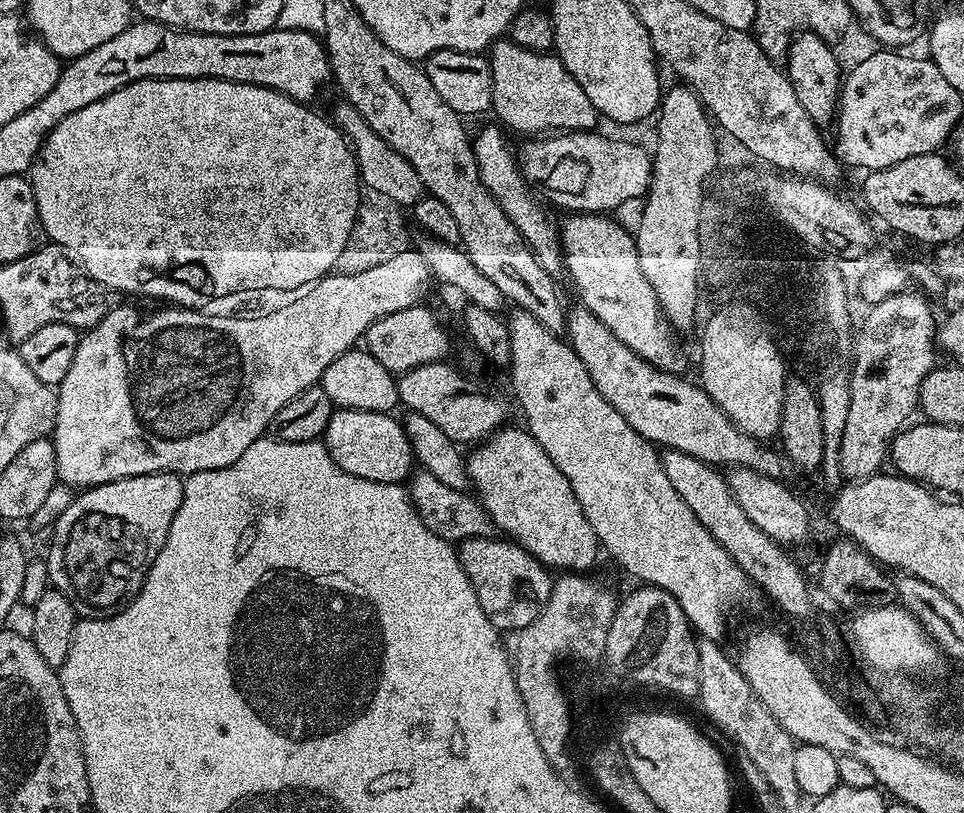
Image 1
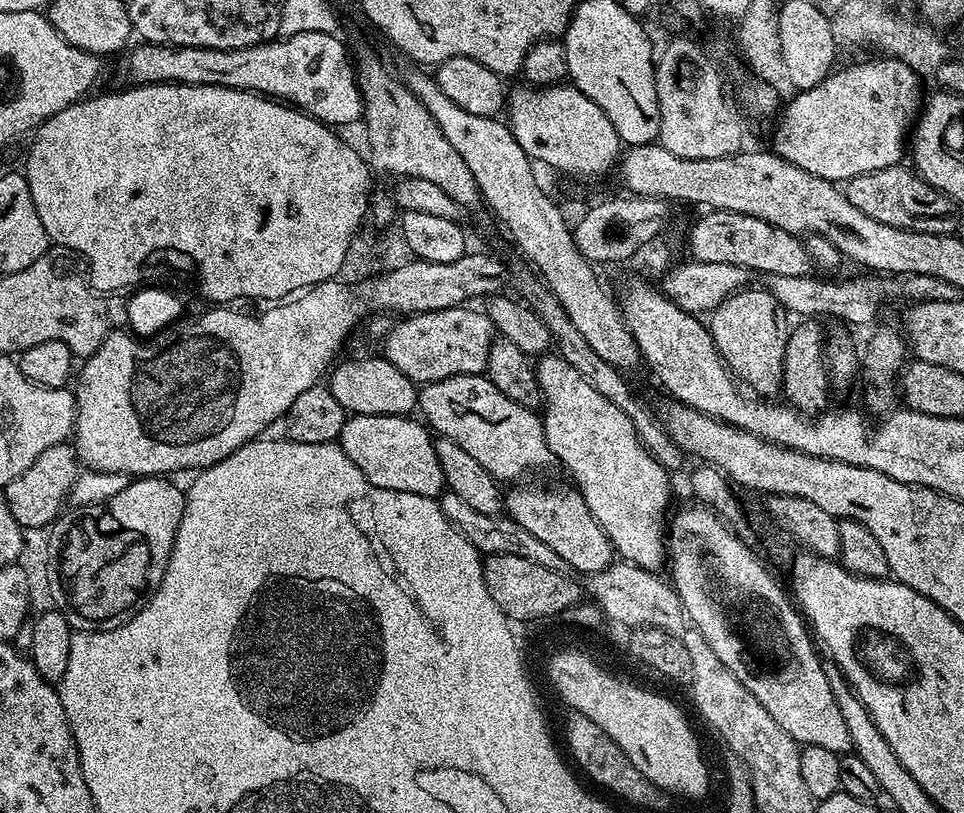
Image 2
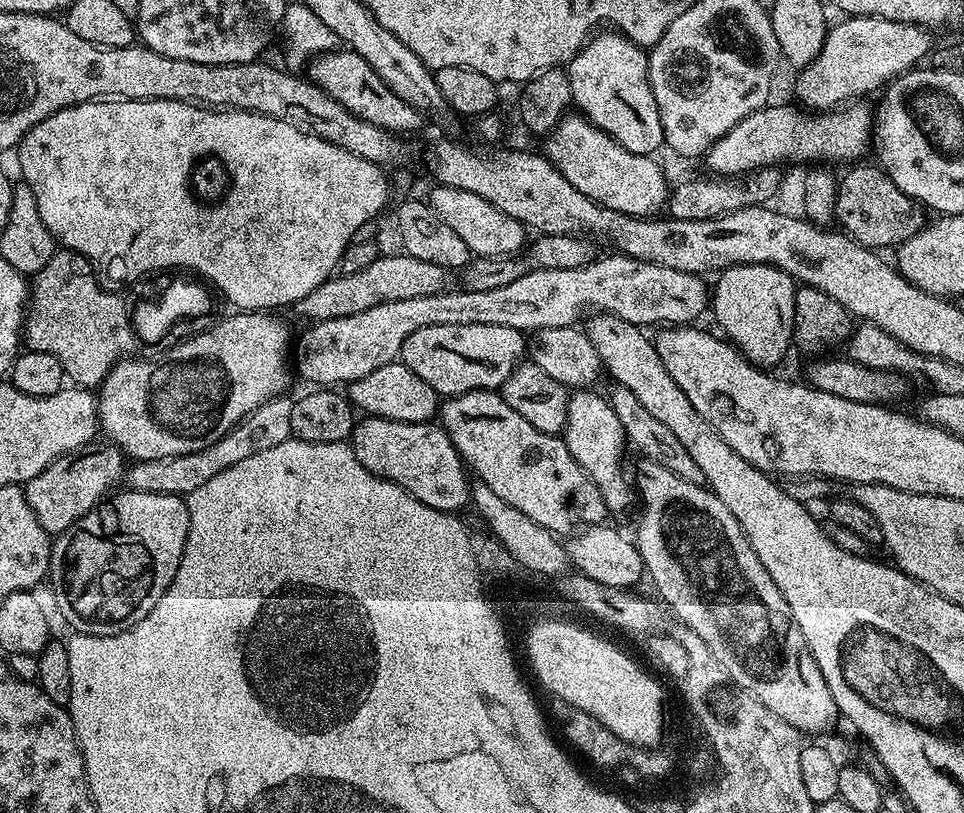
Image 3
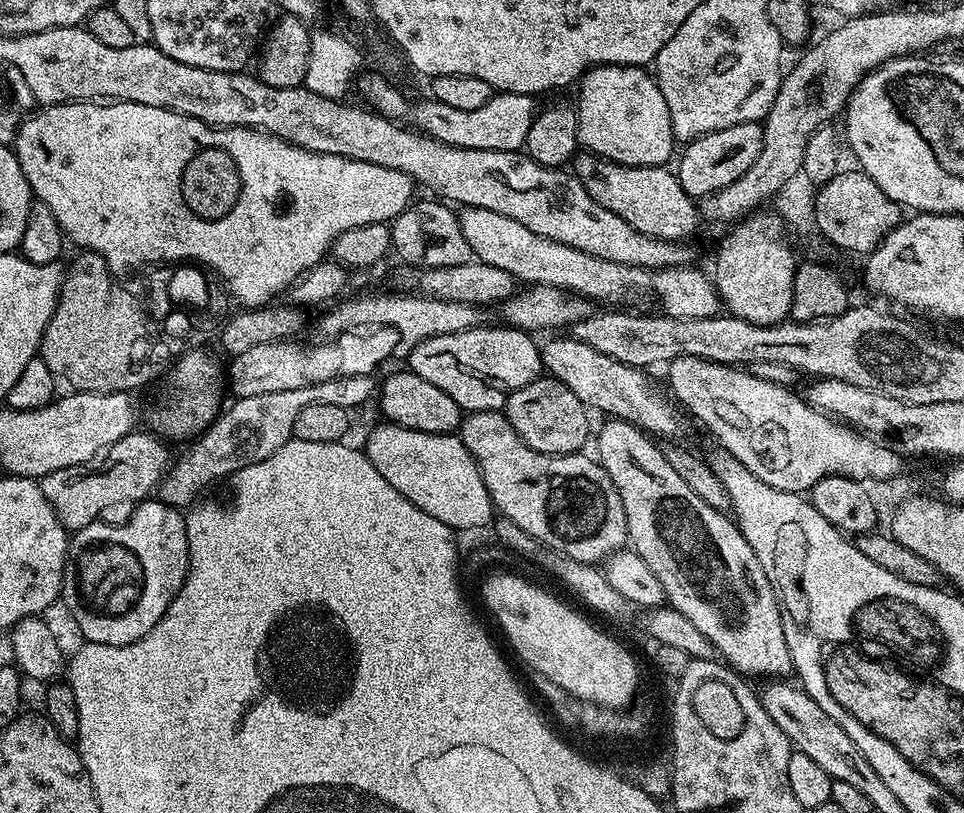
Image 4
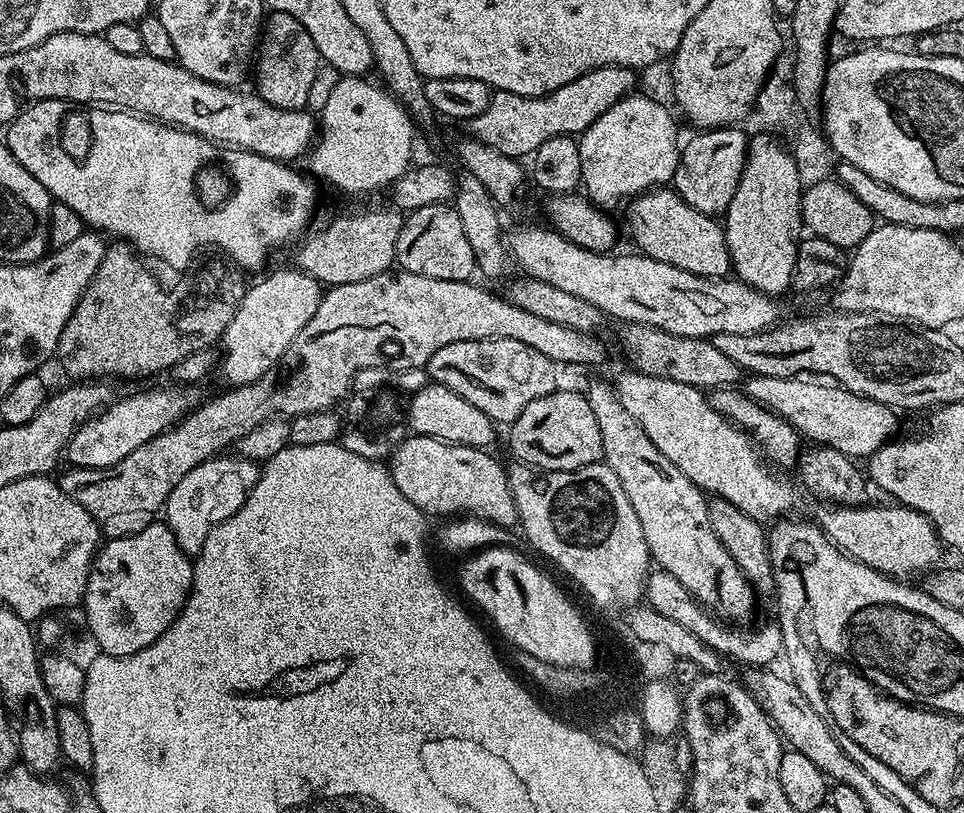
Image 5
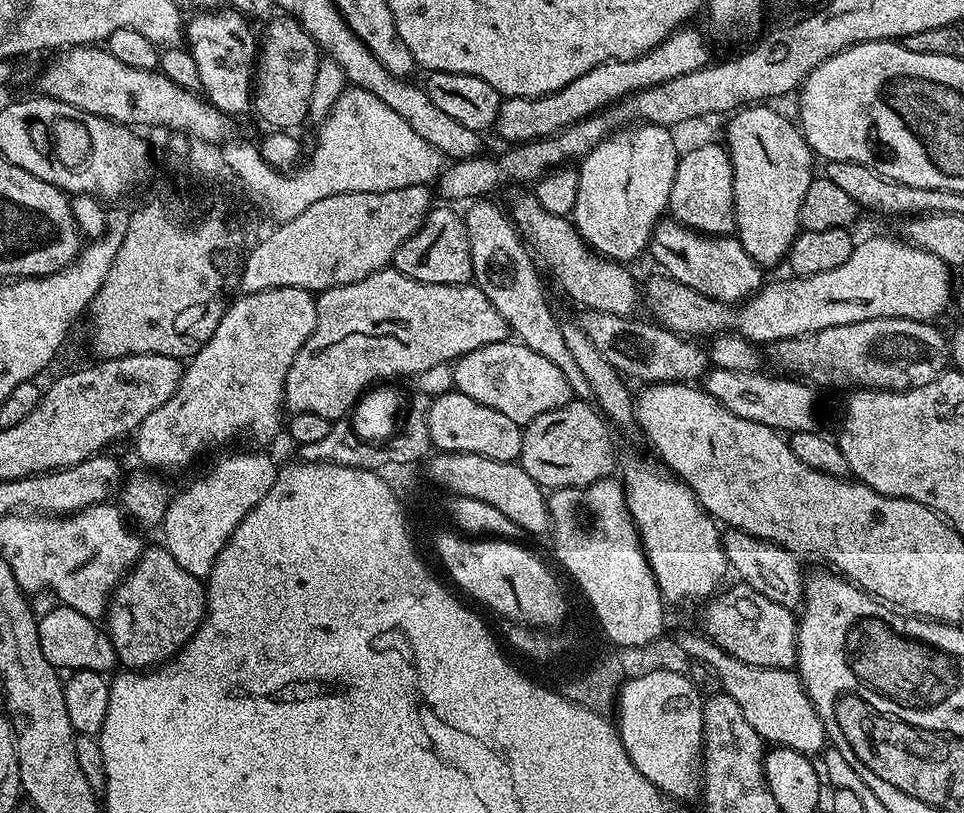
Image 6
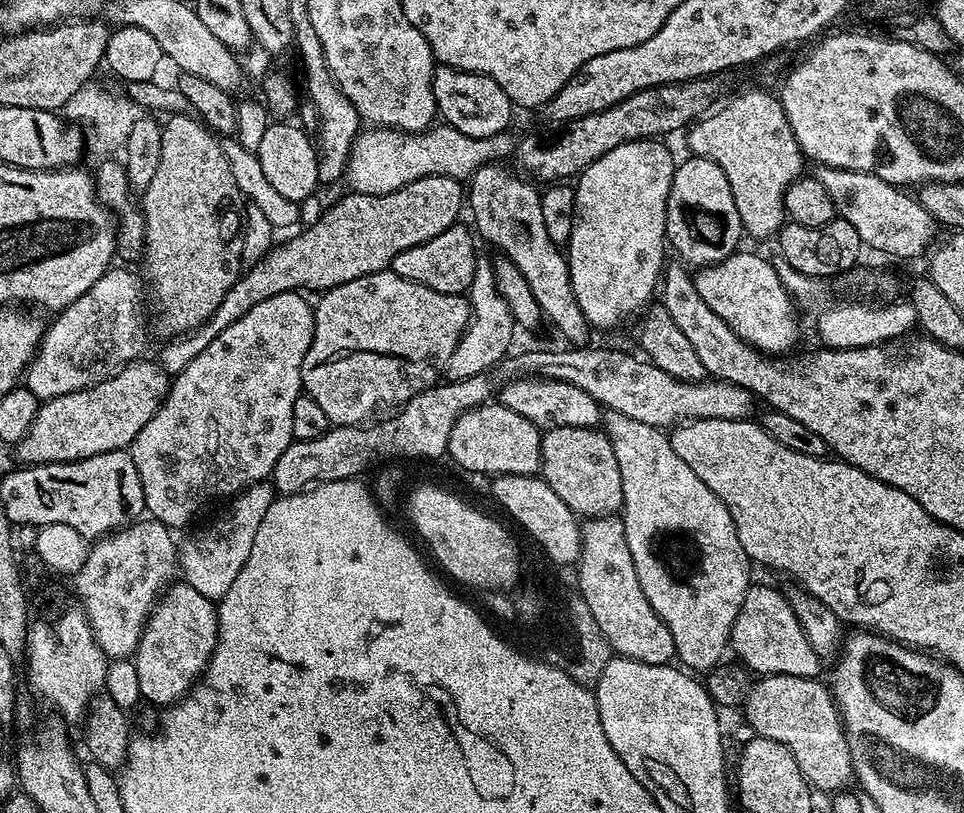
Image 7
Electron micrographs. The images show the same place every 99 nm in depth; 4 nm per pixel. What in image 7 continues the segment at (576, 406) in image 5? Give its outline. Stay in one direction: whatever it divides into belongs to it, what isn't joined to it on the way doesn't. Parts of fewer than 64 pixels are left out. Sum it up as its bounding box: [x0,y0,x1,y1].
[540,426,624,518]

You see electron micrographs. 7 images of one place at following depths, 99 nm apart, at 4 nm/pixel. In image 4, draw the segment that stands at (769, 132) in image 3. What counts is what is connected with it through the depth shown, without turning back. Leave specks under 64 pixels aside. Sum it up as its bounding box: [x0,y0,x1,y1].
[674,123,764,198]

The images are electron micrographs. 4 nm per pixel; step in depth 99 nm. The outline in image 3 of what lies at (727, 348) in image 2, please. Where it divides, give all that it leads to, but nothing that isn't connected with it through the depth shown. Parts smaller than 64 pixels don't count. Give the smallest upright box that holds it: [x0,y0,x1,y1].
[710,264,798,370]

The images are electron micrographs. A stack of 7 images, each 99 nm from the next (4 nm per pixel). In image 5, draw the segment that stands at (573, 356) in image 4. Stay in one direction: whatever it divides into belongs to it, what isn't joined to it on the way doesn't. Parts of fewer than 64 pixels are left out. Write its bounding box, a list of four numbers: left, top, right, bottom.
[614,370,796,522]

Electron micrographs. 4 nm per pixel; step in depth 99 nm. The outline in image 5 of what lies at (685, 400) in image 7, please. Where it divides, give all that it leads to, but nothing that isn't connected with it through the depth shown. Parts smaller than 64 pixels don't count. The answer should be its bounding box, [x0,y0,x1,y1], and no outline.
[742,374,897,458]

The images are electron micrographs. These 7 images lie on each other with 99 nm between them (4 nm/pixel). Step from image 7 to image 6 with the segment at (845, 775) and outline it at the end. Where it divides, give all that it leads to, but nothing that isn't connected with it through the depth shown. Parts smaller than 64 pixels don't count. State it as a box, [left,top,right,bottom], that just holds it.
[678,632,826,758]

